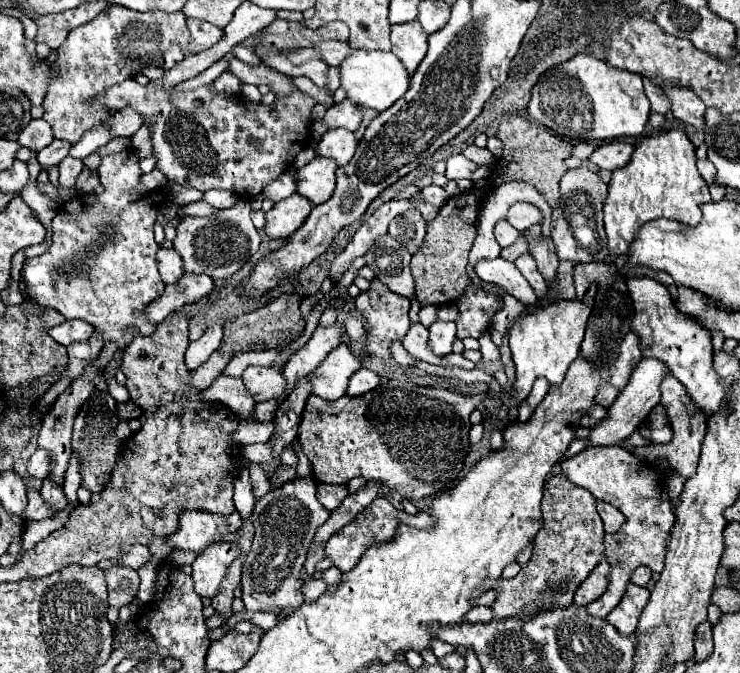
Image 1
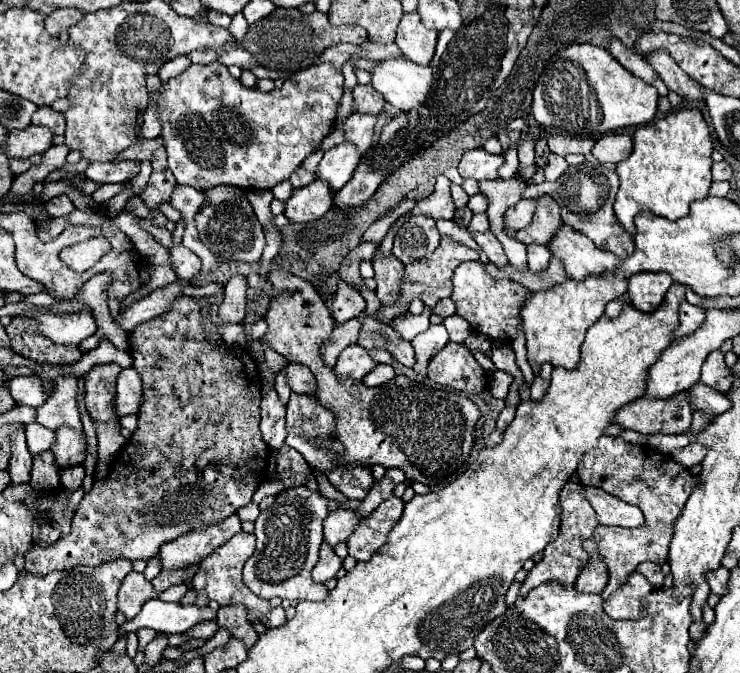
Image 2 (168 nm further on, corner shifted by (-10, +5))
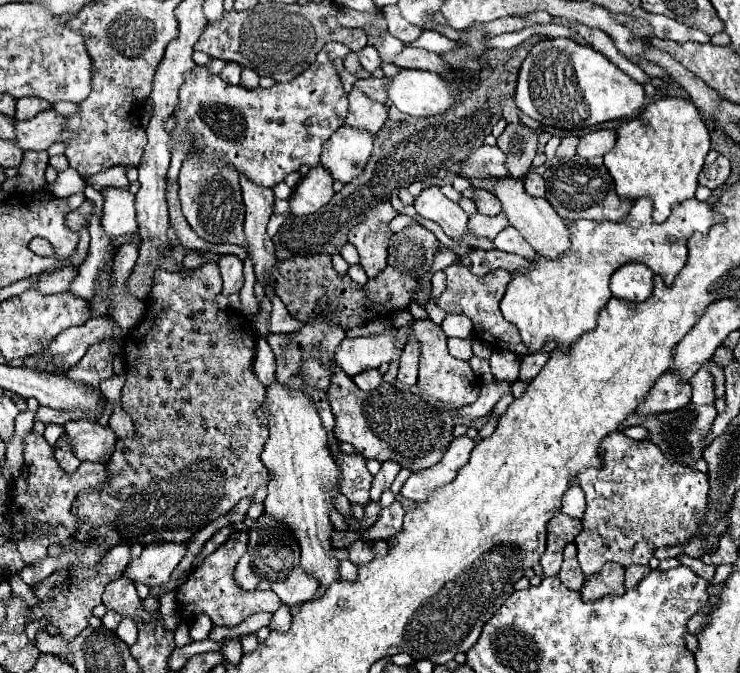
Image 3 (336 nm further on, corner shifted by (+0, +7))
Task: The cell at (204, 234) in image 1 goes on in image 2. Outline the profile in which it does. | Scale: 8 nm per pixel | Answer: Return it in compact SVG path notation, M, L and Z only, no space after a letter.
M216 186L206 190L206 202L198 210L196 228L200 234L200 240L214 252L226 256L226 260L236 262L258 262L266 244L262 224L256 220L254 208L244 196L234 194L230 186Z

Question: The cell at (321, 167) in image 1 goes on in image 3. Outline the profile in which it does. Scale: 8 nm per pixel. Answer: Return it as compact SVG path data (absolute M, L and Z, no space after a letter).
M340 126L326 140L320 164L330 170L334 180L350 182L364 170L374 148L374 136L362 128Z

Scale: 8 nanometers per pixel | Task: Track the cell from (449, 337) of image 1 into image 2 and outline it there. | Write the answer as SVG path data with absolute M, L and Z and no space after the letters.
M448 316L448 318L444 318L444 326L446 326L452 342L464 342L470 336L470 332L472 332L470 324L462 316Z

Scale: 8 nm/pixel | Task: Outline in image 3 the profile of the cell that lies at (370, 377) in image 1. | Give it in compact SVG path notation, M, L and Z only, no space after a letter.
M366 370L364 374L358 374L358 376L354 376L352 380L354 380L354 384L356 384L360 390L372 392L372 390L376 390L376 388L382 384L382 374L380 374L380 370Z

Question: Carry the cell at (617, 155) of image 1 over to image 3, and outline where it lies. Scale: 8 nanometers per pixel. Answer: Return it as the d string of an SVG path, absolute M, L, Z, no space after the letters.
M604 128L592 130L580 138L576 154L582 158L604 156L610 150L610 146L614 146L614 140L616 140L614 130L604 130Z

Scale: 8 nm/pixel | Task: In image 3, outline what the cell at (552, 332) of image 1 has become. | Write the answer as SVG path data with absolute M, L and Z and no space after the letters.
M638 198L628 216L620 222L566 222L570 230L570 248L566 254L556 260L536 256L532 260L532 268L524 274L514 274L506 286L500 310L504 318L520 330L530 352L542 350L546 338L556 338L558 348L568 348L570 342L596 326L598 312L612 298L608 280L616 268L626 262L642 262L654 274L660 274L666 284L672 284L688 258L686 240L694 232L708 232L710 226L720 224L722 220L724 218L714 214L706 202L692 198L676 206L670 218L658 224L652 218L650 198Z

